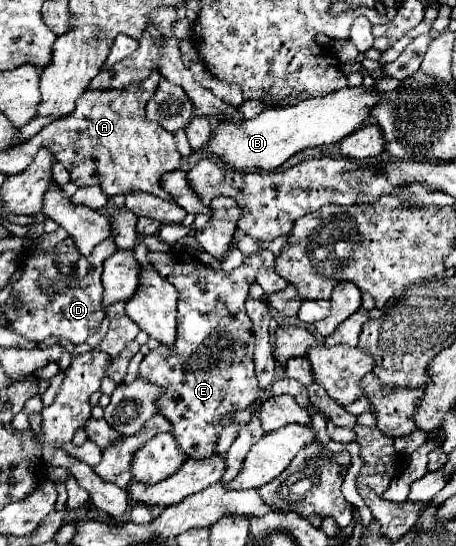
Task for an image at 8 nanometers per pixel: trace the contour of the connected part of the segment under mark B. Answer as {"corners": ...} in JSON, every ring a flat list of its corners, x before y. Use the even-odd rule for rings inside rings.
{"corners":[[344,87,340,91,332,91,324,97,312,97,300,101,290,107,268,107,258,117,250,121,242,121,240,125,220,123,214,131,214,139,210,141,210,151,216,153,224,163,236,169,276,169,294,153,316,147,330,145,346,135,354,133,370,115,372,103,378,103,376,91,362,91,360,87]]}

